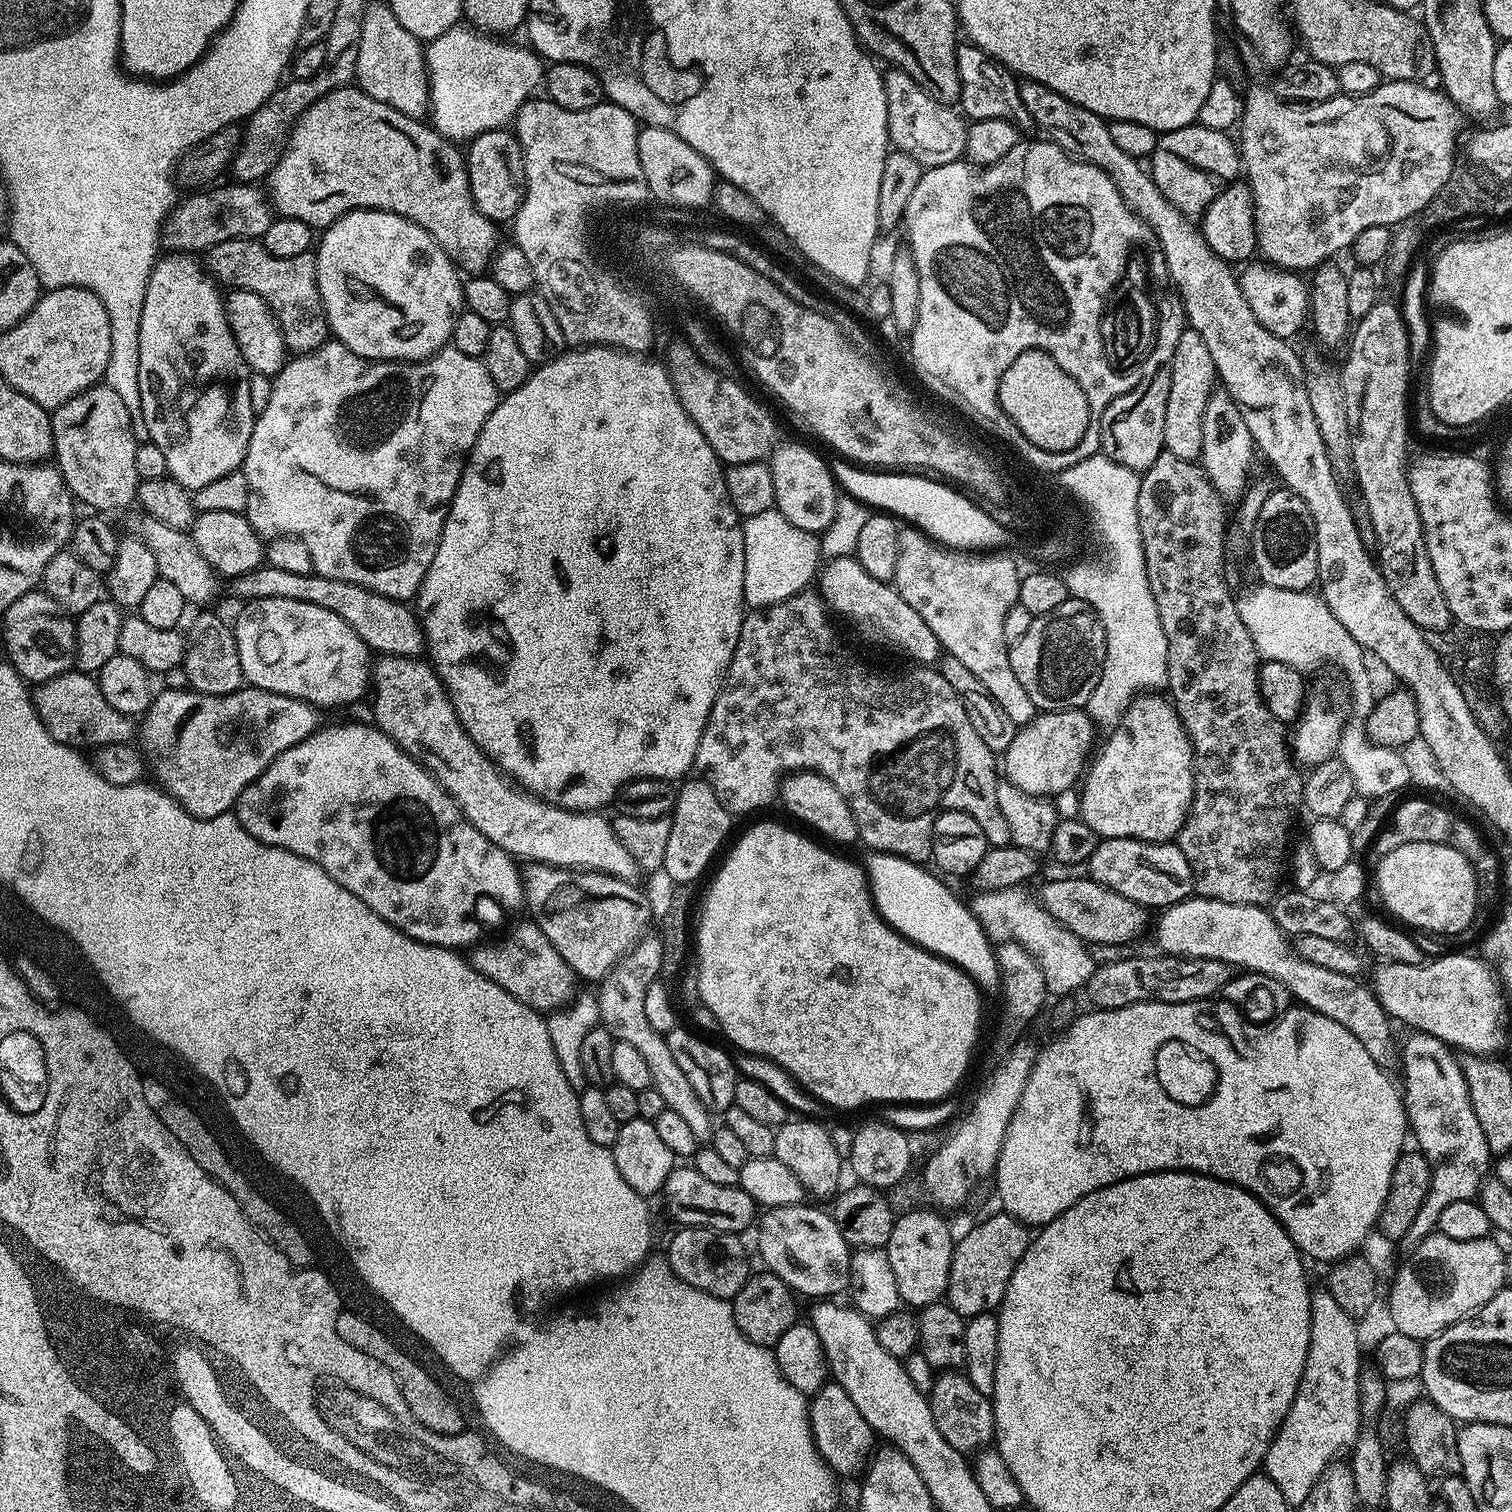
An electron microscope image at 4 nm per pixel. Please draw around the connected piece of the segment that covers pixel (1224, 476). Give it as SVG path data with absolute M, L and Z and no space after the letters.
M1213 395L1206 408L1202 430L1202 450L1199 463L1218 495L1225 502L1232 502L1247 490L1248 471L1252 468L1252 459L1257 459L1258 456L1250 429L1246 427L1246 422L1242 418L1240 405L1223 395Z

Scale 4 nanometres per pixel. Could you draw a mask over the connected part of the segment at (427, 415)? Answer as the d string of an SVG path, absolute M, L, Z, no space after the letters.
M326 342L314 352L293 355L282 366L282 370L272 377L270 402L266 402L266 410L257 415L248 452L244 455L242 471L248 483L246 515L250 526L265 541L276 540L279 536L291 536L306 542L306 550L310 550L310 558L314 558L317 576L354 582L391 600L411 601L420 591L426 570L430 570L430 562L434 562L434 554L438 554L438 542L442 538L448 507L452 505L452 499L458 490L458 482L468 460L468 451L474 446L482 426L486 426L486 418L494 414L501 399L502 393L494 386L494 378L490 378L490 370L483 359L462 354L462 350L451 346L441 348L427 360L415 362L367 360L339 342Z

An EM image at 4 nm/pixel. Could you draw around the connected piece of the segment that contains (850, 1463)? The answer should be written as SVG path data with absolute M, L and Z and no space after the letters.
M829 1382L815 1393L810 1400L810 1412L814 1417L816 1447L833 1472L841 1477L852 1476L860 1467L863 1469L869 1463L877 1447L878 1437L866 1422L866 1418L862 1418L862 1414L858 1412L858 1406L850 1402L850 1394L846 1394L840 1384Z

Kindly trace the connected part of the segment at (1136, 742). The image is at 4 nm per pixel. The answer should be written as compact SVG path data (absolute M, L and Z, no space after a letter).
M1140 694L1124 708L1124 718L1117 728L1111 729L1104 753L1095 760L1087 773L1084 794L1080 800L1079 815L1100 838L1130 838L1151 844L1172 842L1179 837L1192 807L1196 790L1194 751L1188 731L1180 714L1167 695Z

